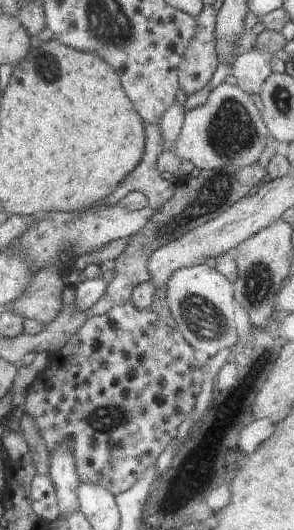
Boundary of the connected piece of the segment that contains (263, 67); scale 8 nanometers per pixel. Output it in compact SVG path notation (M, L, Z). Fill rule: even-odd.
M252 49L236 60L232 74L242 90L249 94L260 94L266 80L273 73L274 61L274 55L268 50Z

